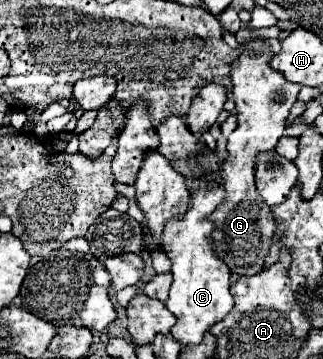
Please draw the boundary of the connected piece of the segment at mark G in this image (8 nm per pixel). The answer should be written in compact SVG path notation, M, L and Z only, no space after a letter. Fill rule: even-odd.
M247 39L239 45L239 51L239 57L231 63L231 99L235 101L235 115L239 125L227 137L229 159L221 165L221 183L225 183L227 197L225 203L213 213L213 223L217 223L213 241L217 243L217 253L225 259L233 273L255 275L263 269L271 237L275 233L275 221L269 213L269 205L265 205L255 189L255 155L275 149L279 137L283 135L289 109L297 101L301 85L287 81L283 73L269 67L273 51L265 39Z

